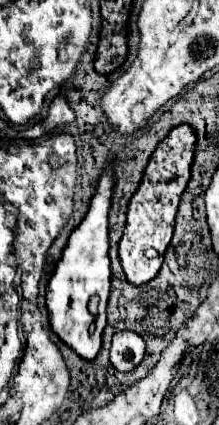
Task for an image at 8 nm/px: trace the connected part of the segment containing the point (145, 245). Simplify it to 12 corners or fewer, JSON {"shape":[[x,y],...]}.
{"shape":[[175,126],[129,202],[119,258],[151,282],[189,182],[195,132]]}

